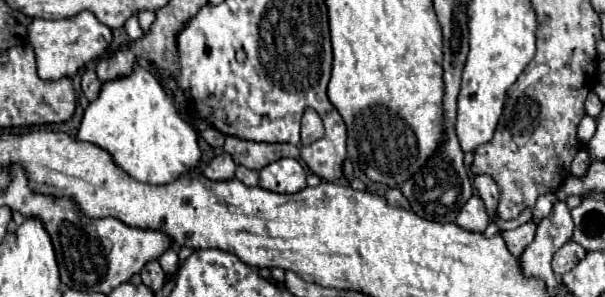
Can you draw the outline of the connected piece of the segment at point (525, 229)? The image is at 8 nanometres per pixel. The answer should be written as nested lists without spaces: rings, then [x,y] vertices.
[[[528,221],[528,223],[520,225],[518,229],[504,231],[502,237],[504,237],[510,253],[522,255],[522,251],[532,243],[532,239],[534,239],[534,235],[536,235],[536,229],[538,229],[538,223],[536,223],[536,221]]]

